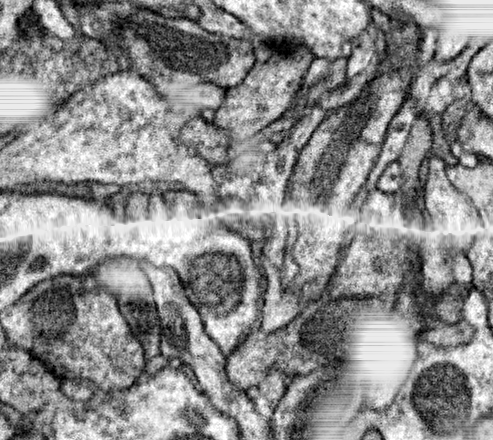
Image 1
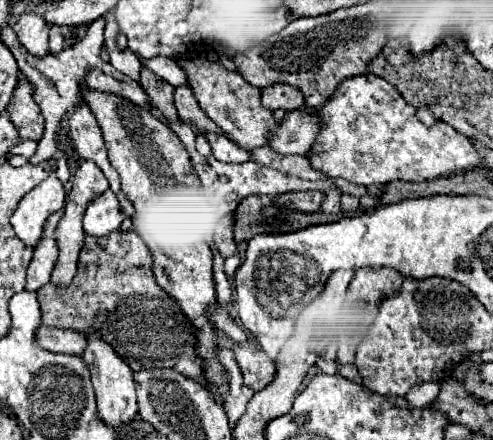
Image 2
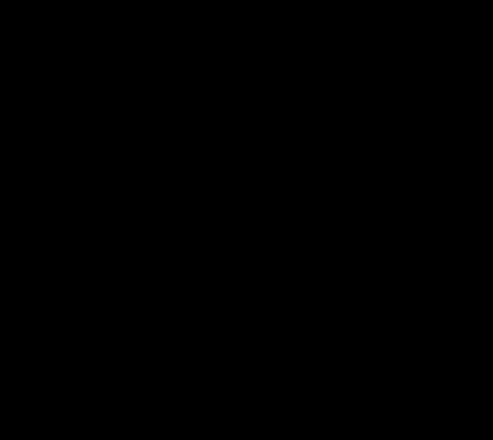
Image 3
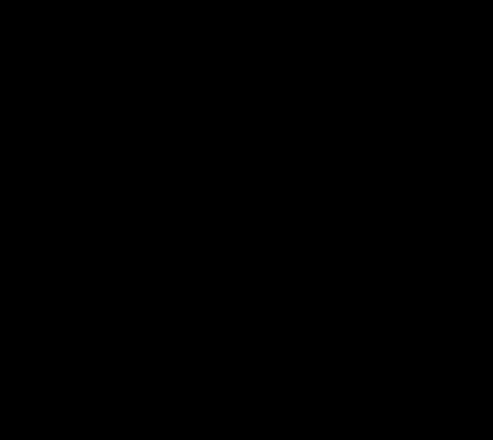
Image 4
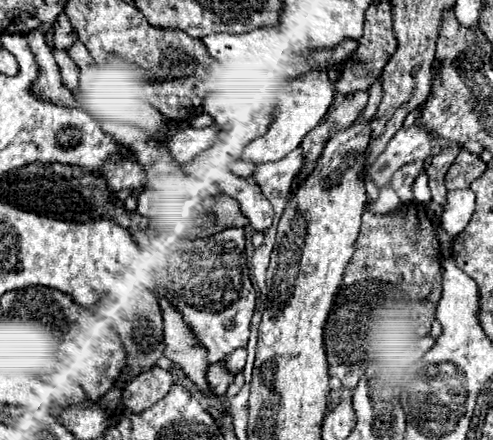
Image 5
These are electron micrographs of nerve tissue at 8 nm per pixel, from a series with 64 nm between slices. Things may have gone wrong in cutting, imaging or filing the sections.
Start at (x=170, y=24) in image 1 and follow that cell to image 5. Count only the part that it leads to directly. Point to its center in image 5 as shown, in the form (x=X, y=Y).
(x=169, y=70)

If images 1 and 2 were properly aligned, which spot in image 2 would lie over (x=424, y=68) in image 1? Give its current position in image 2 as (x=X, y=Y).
(x=62, y=68)

